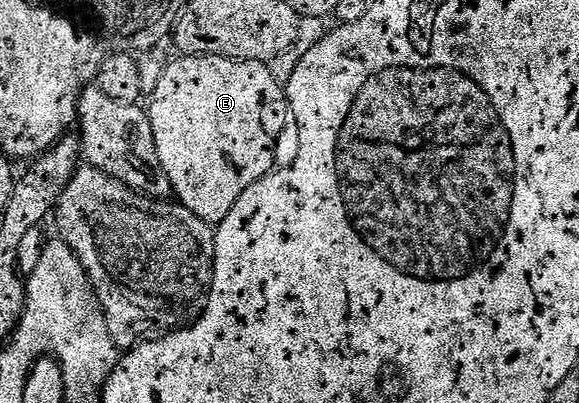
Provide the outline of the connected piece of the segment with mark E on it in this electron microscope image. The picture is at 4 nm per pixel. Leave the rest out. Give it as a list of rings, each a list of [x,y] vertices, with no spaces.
[[[182,55],[177,58],[162,73],[158,86],[154,89],[154,102],[148,105],[150,122],[152,123],[152,135],[156,139],[156,151],[160,155],[160,163],[170,180],[170,187],[173,196],[182,204],[185,209],[192,211],[200,219],[204,219],[211,225],[217,227],[221,221],[228,219],[228,211],[236,207],[236,199],[252,187],[261,177],[267,177],[275,168],[274,165],[274,137],[270,134],[270,120],[277,115],[281,109],[287,108],[288,102],[284,96],[283,86],[272,79],[269,64],[261,61],[233,61],[231,57],[207,57],[205,55]]]

